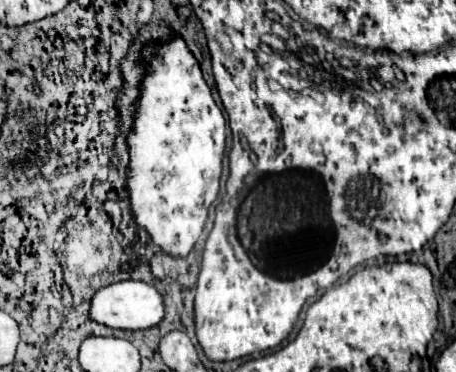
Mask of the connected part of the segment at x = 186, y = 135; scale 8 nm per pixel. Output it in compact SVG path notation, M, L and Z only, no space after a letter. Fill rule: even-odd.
M175 37L167 45L159 45L159 51L155 49L155 53L151 53L151 67L141 83L135 129L127 137L127 143L131 151L127 189L131 193L131 207L137 225L143 227L165 253L173 257L185 257L197 243L207 221L209 205L217 199L219 193L221 161L225 149L225 119L211 97L197 59L191 55L181 37Z

